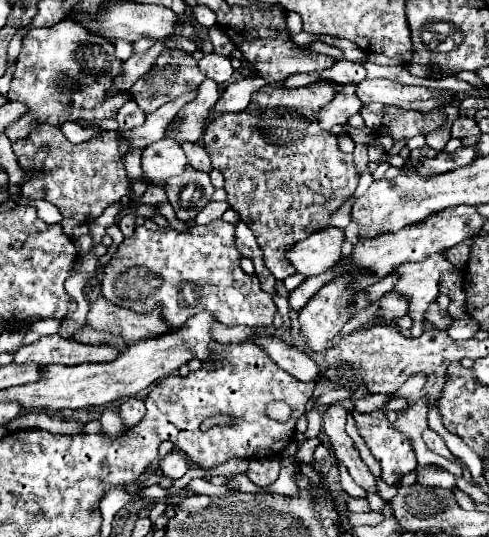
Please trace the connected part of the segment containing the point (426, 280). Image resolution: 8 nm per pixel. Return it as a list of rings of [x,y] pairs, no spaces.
[[[442,253],[420,263],[398,265],[394,291],[408,299],[408,311],[424,311],[438,297],[438,283],[444,271],[454,271],[454,265]]]

